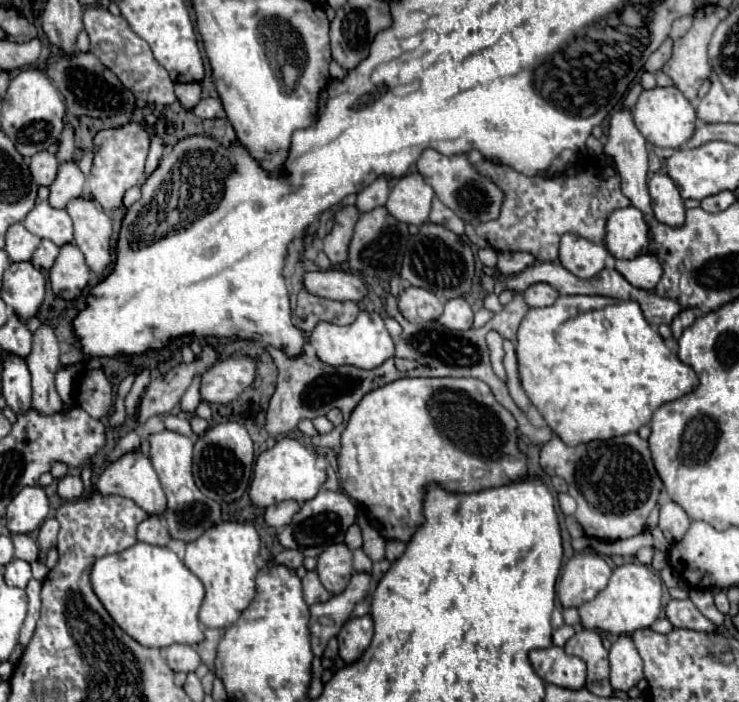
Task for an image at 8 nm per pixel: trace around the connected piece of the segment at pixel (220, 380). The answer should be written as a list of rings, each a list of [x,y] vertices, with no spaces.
[[[229,356],[213,364],[201,380],[201,400],[227,404],[253,384],[257,372],[255,356]]]

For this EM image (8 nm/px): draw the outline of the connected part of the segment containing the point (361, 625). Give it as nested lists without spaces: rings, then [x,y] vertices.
[[[371,616],[351,618],[339,632],[339,656],[345,664],[353,664],[367,650],[373,638],[373,620]]]

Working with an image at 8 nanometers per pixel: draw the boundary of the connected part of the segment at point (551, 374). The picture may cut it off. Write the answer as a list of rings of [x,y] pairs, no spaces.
[[[559,302],[551,308],[531,308],[517,332],[517,360],[525,394],[547,420],[549,428],[571,446],[637,432],[651,420],[659,406],[699,386],[695,370],[665,346],[661,334],[647,324],[635,302],[615,302],[601,310],[577,312],[577,316],[567,318],[563,318],[563,306]]]

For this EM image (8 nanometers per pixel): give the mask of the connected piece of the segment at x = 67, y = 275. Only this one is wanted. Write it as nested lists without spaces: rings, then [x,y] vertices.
[[[77,244],[59,248],[59,256],[49,272],[53,292],[65,300],[77,298],[89,282],[89,268]]]

